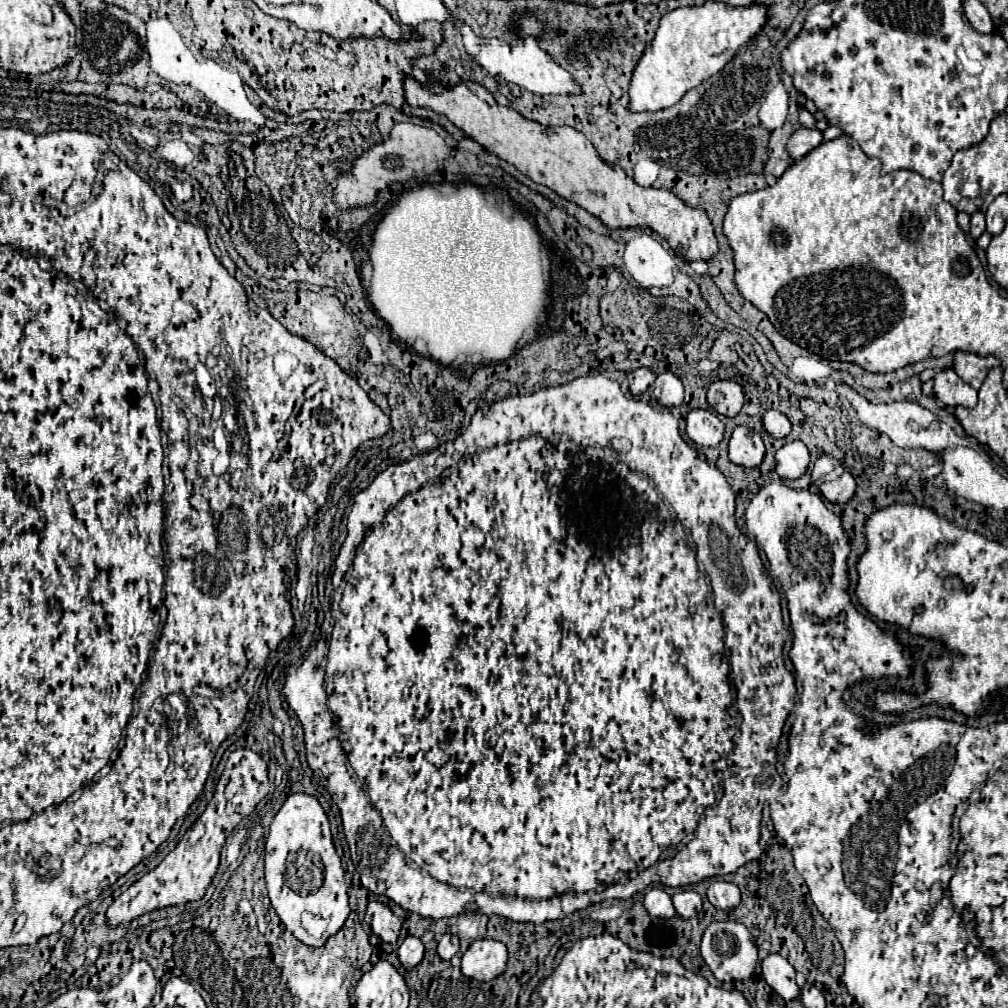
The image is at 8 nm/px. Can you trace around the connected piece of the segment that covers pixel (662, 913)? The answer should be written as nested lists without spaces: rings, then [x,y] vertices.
[[[652,887],[646,897],[644,897],[644,907],[646,911],[650,913],[650,917],[662,917],[662,919],[668,919],[668,917],[674,917],[676,915],[676,909],[672,905],[672,899],[670,895],[660,889],[660,887]]]

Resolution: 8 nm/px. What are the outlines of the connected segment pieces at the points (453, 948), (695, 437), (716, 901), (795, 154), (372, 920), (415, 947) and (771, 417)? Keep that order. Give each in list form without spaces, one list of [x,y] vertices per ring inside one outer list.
[[[444,935],[438,943],[438,955],[446,961],[450,961],[458,953],[458,937],[456,935]]]
[[[692,409],[686,415],[686,435],[698,447],[714,447],[724,435],[724,425],[716,413],[706,409]]]
[[[714,881],[710,883],[706,897],[716,909],[734,909],[740,903],[740,889],[728,881]]]
[[[798,129],[794,135],[790,135],[788,139],[788,151],[790,157],[800,161],[802,157],[806,157],[812,149],[816,149],[818,145],[824,143],[824,135],[818,129]]]
[[[370,901],[364,921],[370,925],[372,933],[378,935],[384,943],[396,945],[400,933],[400,919],[390,911],[388,905],[380,901]]]
[[[406,937],[398,949],[398,959],[404,969],[416,967],[422,961],[422,955],[424,955],[424,945],[418,937]]]
[[[766,411],[766,415],[762,417],[762,423],[772,437],[786,437],[790,433],[790,421],[780,411]]]

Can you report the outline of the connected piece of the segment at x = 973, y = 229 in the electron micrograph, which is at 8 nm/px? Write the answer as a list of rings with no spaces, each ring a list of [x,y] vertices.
[[[976,211],[972,215],[972,225],[970,225],[970,235],[974,239],[978,239],[982,233],[986,231],[986,223],[984,223],[984,213],[982,211]]]

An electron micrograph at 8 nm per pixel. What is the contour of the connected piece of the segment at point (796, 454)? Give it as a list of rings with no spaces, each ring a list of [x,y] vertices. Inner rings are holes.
[[[802,441],[786,443],[776,451],[776,473],[782,479],[798,479],[804,475],[810,463],[808,447]]]

